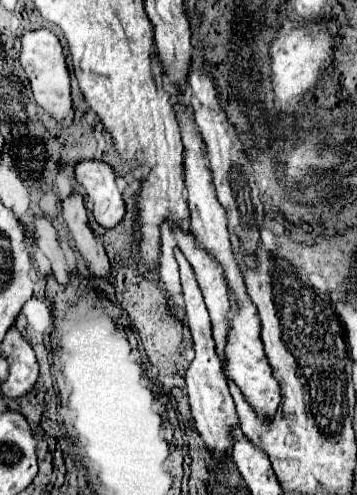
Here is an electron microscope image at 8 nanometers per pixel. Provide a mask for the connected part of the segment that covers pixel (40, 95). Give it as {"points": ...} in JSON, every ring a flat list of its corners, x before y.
{"points":[[37,29,37,31,25,33,21,43,23,43,21,65,31,81,33,97,45,111,49,111,55,117,57,101,61,101,61,97,65,97,65,93,61,93,61,89,69,89,69,69,65,65,65,53,61,49,59,37,55,33,51,33,49,29]]}

